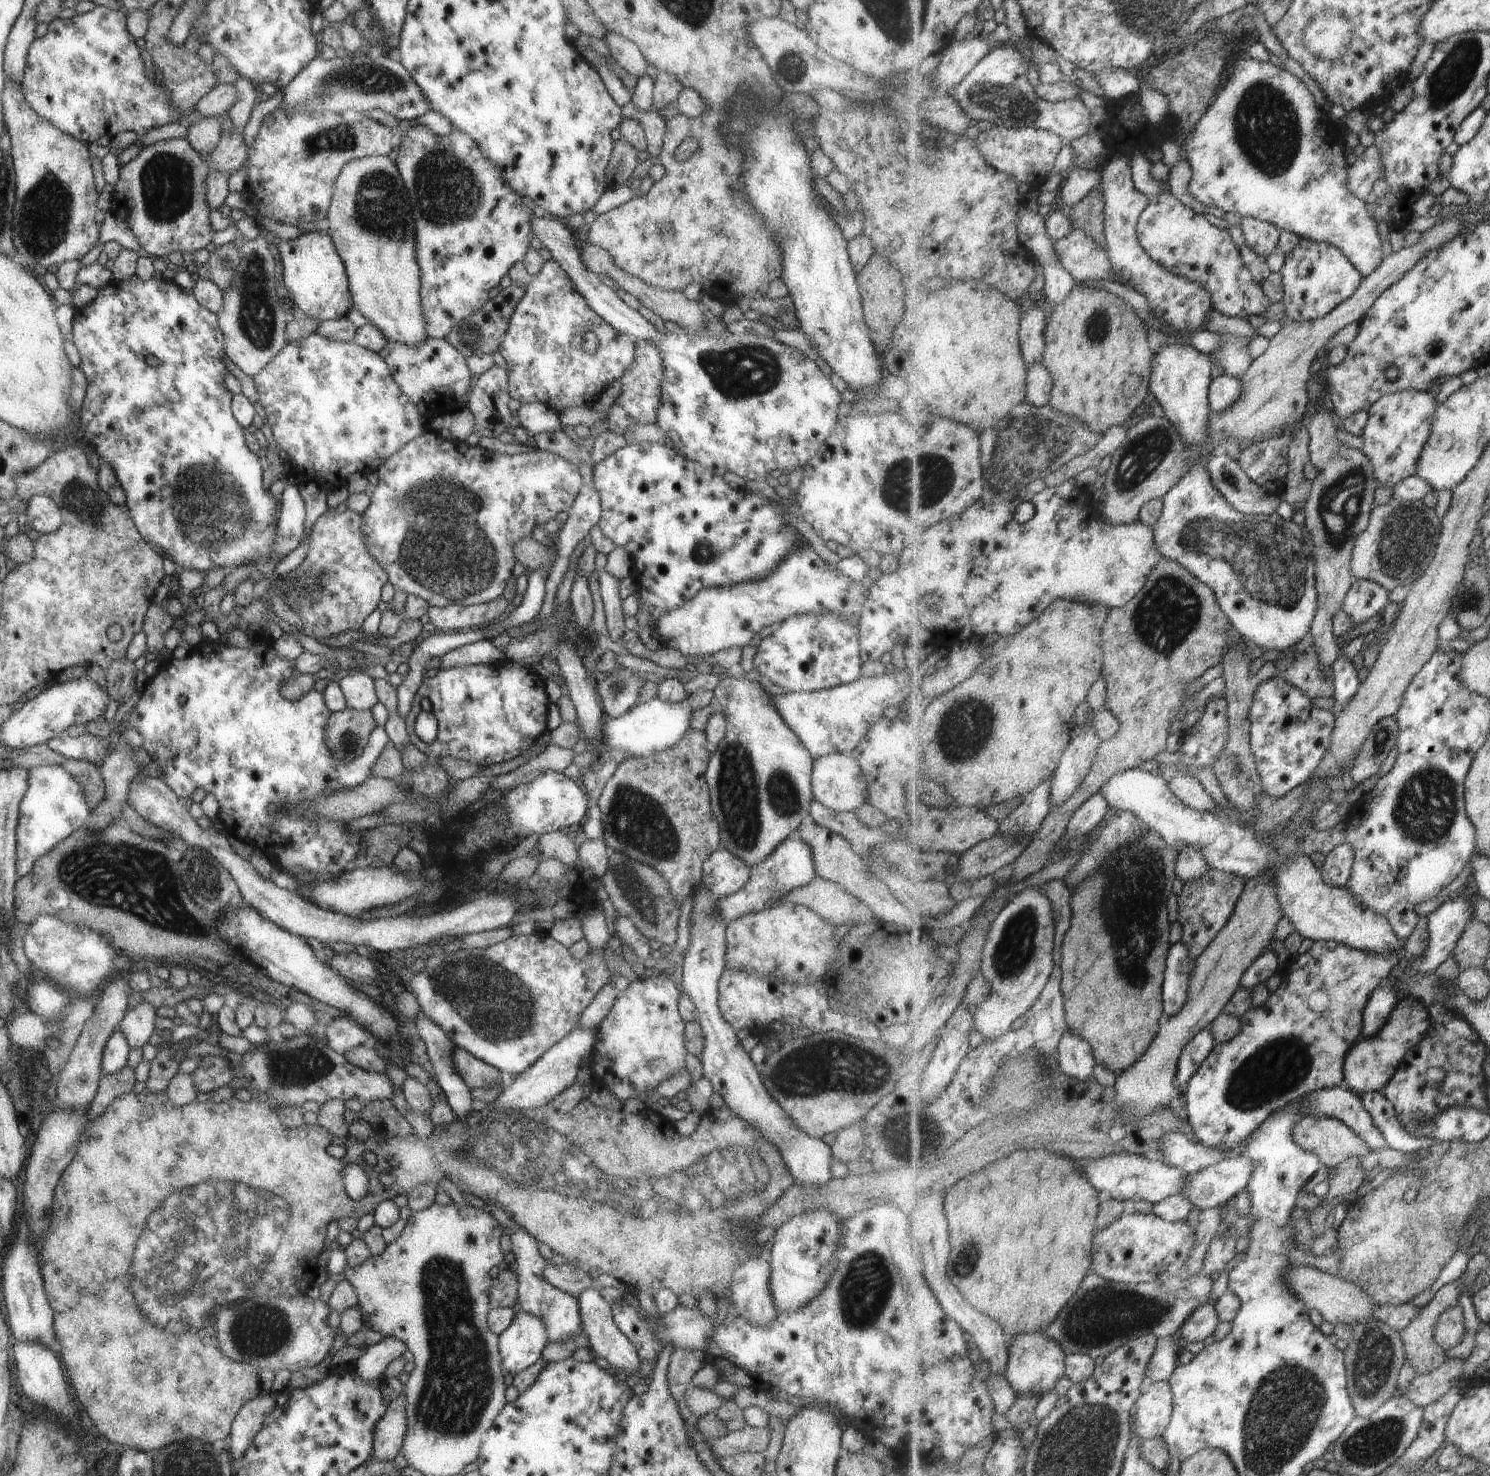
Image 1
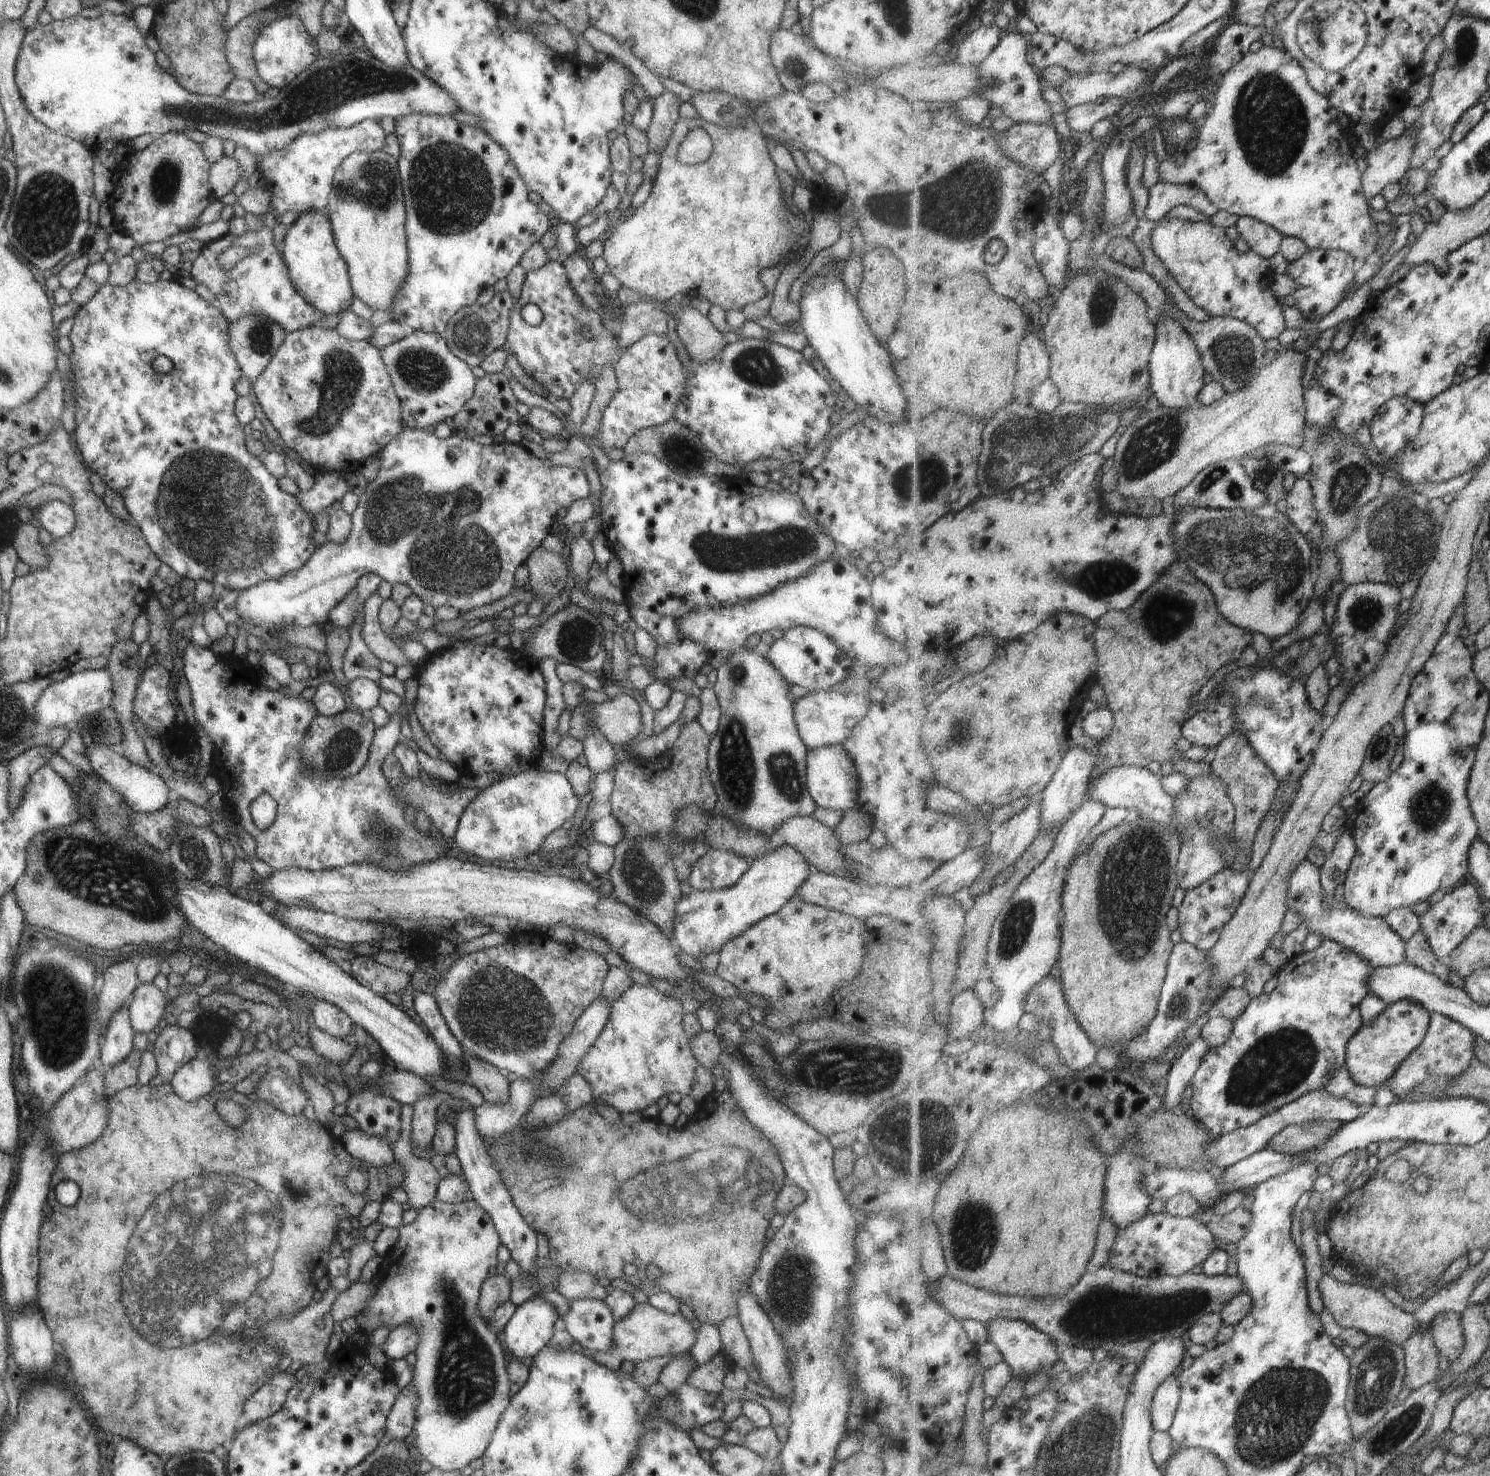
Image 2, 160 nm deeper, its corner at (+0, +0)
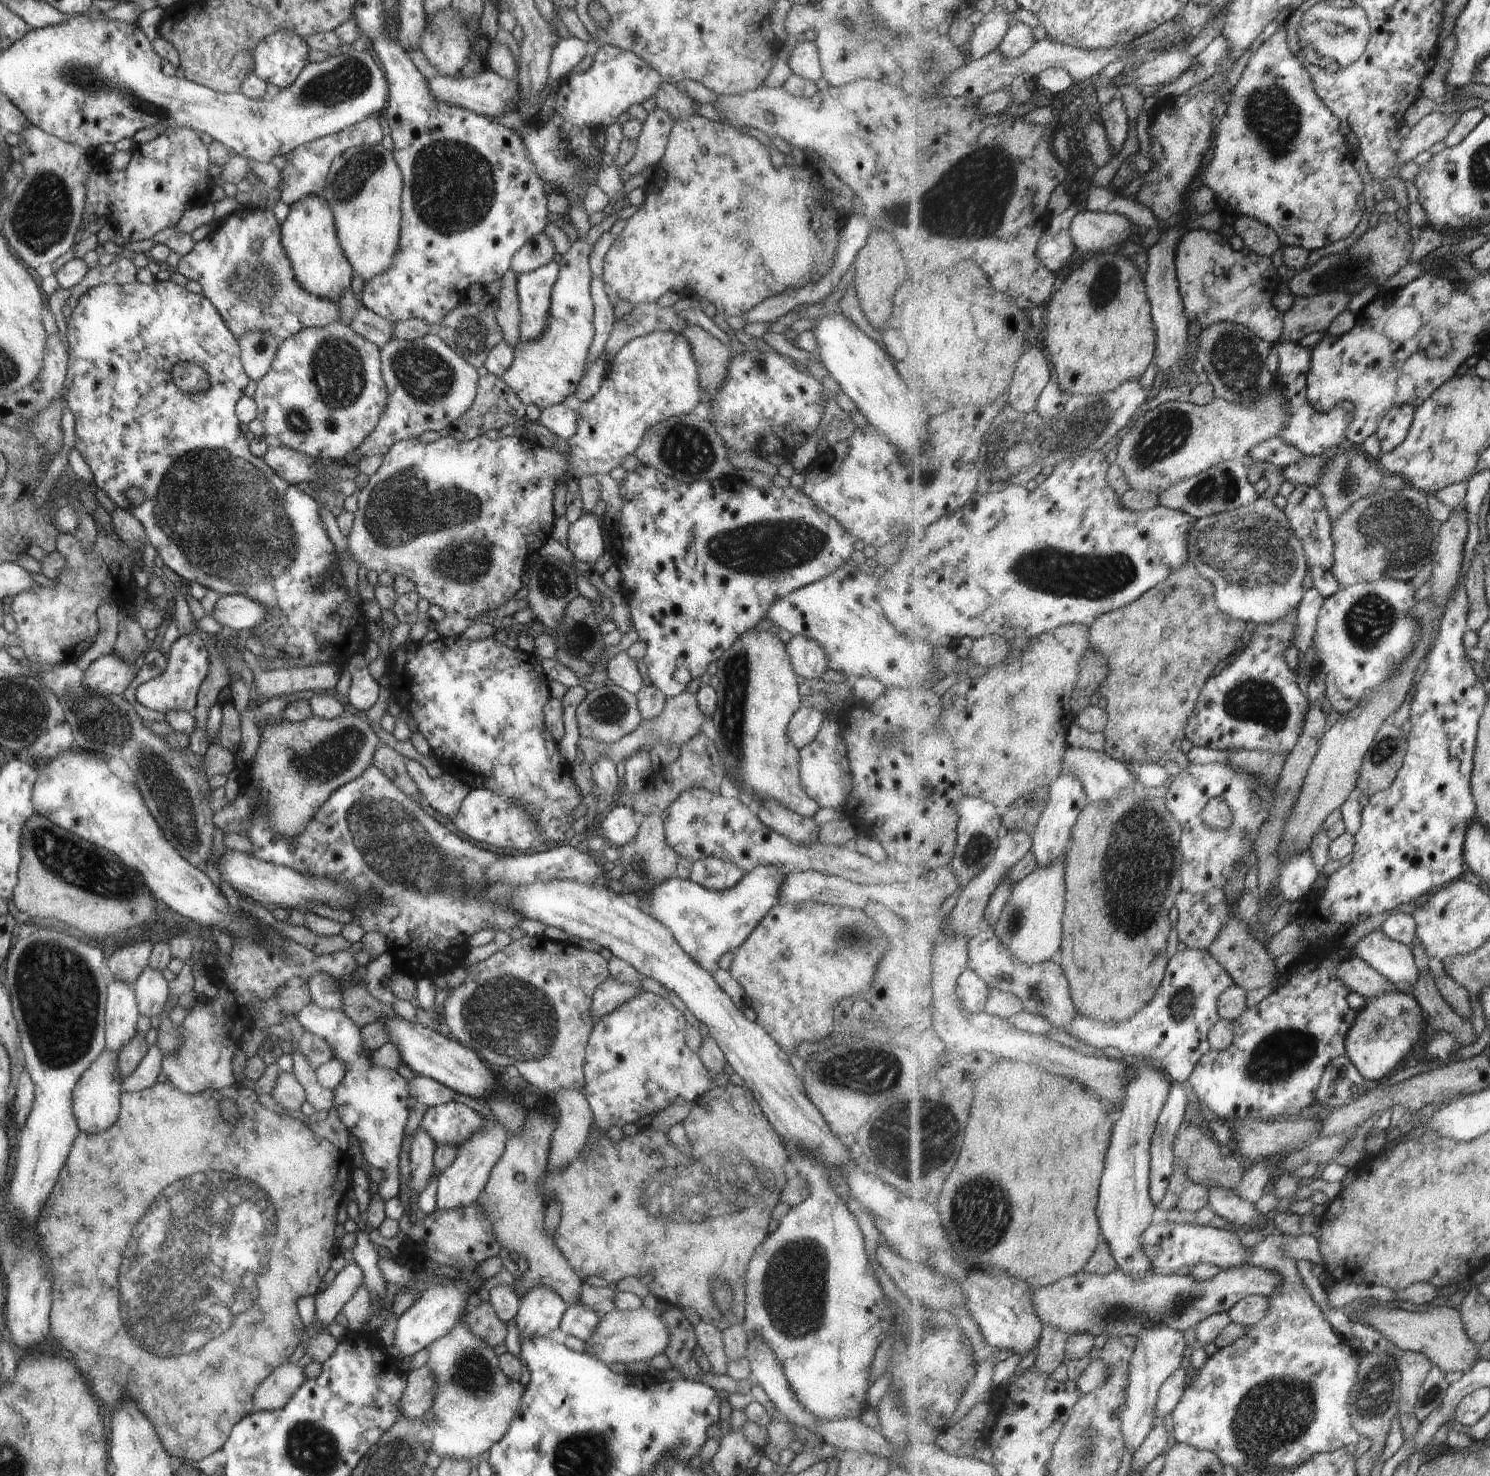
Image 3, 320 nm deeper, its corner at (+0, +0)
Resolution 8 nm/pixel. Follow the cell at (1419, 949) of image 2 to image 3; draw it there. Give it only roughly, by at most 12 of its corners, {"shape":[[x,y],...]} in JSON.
{"shape":[[1430,957],[1437,989],[1463,1018],[1471,1019],[1470,993]]}

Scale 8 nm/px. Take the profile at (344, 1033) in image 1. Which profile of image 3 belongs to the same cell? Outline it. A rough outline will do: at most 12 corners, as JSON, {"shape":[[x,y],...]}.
{"shape":[[317,972],[306,986],[311,1004],[341,1010],[337,980]]}

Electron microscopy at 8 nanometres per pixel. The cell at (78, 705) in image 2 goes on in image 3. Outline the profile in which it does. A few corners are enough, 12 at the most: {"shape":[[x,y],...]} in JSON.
{"shape":[[115,652],[83,671],[81,686],[95,694],[122,695],[138,664]]}

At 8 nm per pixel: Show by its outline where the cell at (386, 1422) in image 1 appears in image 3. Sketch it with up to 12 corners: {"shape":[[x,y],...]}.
{"shape":[[429,1366],[410,1370],[399,1414],[423,1420],[431,1408],[435,1380]]}

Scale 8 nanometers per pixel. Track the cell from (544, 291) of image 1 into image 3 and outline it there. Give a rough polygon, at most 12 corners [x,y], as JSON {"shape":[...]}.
{"shape":[[559,266],[517,275],[518,342],[547,328]]}

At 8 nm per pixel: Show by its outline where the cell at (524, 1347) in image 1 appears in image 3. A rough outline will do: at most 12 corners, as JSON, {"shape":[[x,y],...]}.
{"shape":[[547,1286],[520,1298],[517,1338],[548,1336],[568,1305]]}

